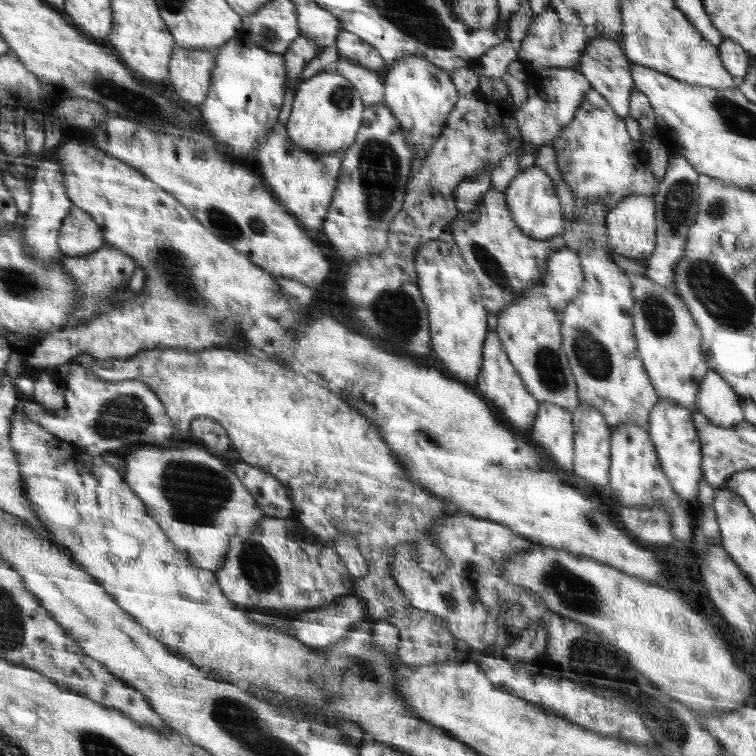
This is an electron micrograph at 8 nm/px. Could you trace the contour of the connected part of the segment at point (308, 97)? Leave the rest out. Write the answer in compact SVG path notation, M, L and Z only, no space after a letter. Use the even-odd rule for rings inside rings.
M334 67L321 71L298 85L290 117L285 125L297 148L312 155L345 151L355 143L366 113L358 89Z

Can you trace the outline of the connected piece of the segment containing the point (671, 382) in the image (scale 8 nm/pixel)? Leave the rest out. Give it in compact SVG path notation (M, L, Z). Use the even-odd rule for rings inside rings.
M644 273L632 284L632 296L636 296L639 357L643 358L656 395L688 409L697 408L699 390L710 365L702 352L703 333L688 311L686 302L672 289L648 279Z

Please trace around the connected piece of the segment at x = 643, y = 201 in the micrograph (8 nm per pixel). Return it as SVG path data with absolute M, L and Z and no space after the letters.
M630 195L624 197L607 212L606 232L612 252L633 259L646 260L655 252L658 242L658 209L653 196Z

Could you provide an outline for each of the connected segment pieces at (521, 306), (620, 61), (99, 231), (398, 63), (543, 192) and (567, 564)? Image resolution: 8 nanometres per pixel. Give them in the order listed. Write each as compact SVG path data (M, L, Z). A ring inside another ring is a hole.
M565 246L552 251L546 259L547 270L540 284L524 289L514 303L504 307L497 315L496 333L510 363L520 374L528 392L544 403L558 404L571 414L579 407L575 377L561 348L562 313L566 305L576 298L584 284L583 265L579 256Z
M596 38L584 50L578 66L578 70L590 81L591 88L602 94L614 112L623 118L629 115L630 96L635 86L634 77L631 75L631 63L619 42Z
M75 207L61 229L59 245L65 257L82 257L104 248L107 240L104 228L94 215Z
M404 55L388 66L384 75L383 102L392 108L400 121L409 146L413 146L415 168L419 167L430 153L431 147L447 126L448 114L455 110L460 92L452 83L451 76L443 68L418 55Z
M530 166L523 169L518 176L510 182L504 191L507 196L508 208L511 209L515 223L520 230L536 240L549 240L564 231L563 207L559 198L558 186L543 169Z
M537 543L526 552L508 558L504 562L502 577L512 585L524 587L526 592L536 593L540 601L546 603L549 613L570 617L575 622L594 629L619 650L623 650L632 668L652 680L656 690L678 700L699 716L718 716L734 712L738 708L744 708L746 700L754 694L752 680L748 680L748 674L734 664L728 644L722 640L718 628L666 588L652 586L652 583L642 578L628 576L604 562Z

